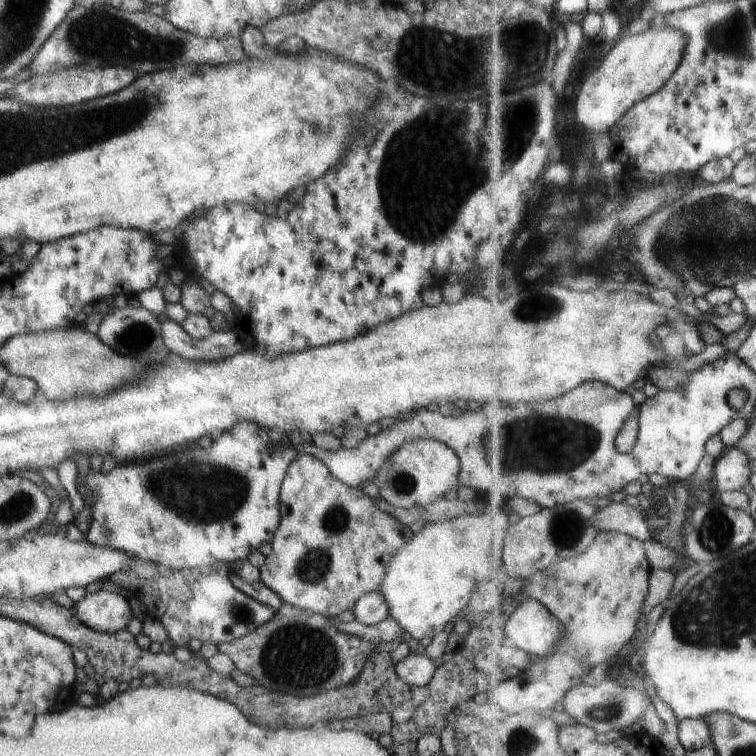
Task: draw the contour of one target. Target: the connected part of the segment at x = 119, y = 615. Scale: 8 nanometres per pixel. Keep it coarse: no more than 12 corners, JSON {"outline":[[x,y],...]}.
{"outline":[[108,591],[74,604],[80,623],[108,634],[133,618],[128,600]]}

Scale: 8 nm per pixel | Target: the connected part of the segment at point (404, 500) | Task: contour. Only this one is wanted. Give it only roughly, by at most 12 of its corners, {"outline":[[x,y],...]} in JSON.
{"outline":[[433,439],[393,452],[374,483],[388,504],[458,489],[459,459]]}

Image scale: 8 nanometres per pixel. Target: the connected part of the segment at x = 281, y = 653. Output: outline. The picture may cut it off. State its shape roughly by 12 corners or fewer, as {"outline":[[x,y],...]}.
{"outline":[[284,603],[218,645],[274,693],[312,697],[358,680],[372,652],[403,642],[344,634]]}

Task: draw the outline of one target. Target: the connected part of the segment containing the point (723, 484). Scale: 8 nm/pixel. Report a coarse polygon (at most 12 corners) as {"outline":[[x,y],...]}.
{"outline":[[729,448],[716,464],[719,491],[742,491],[754,476],[749,457]]}

